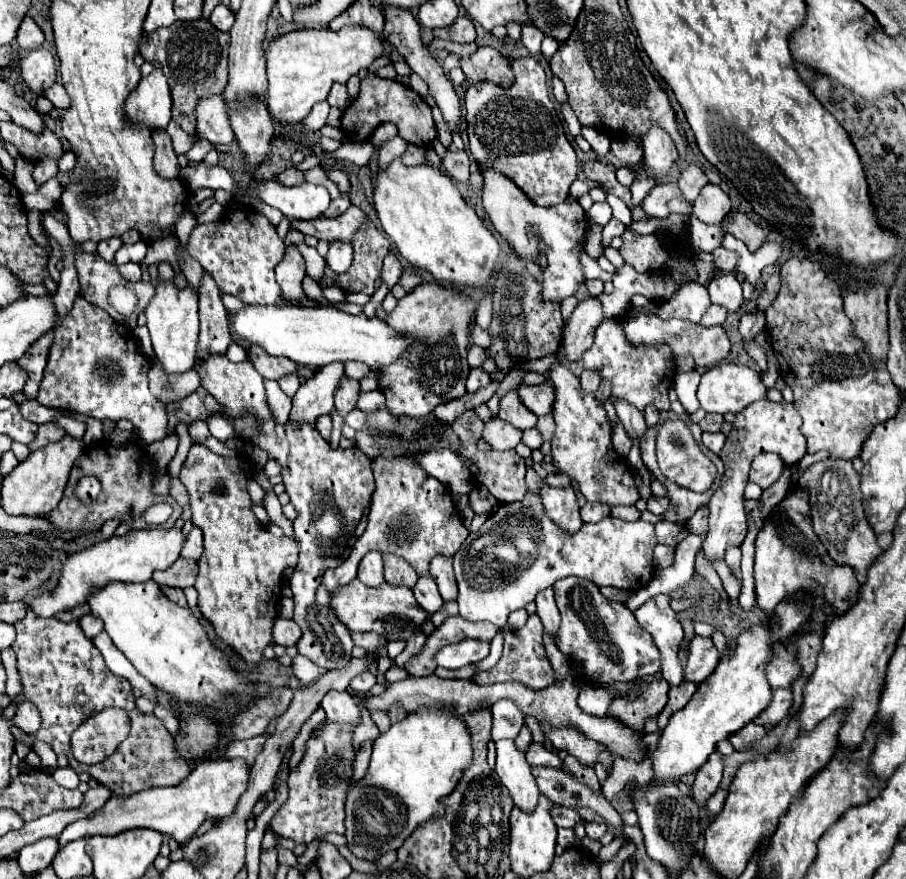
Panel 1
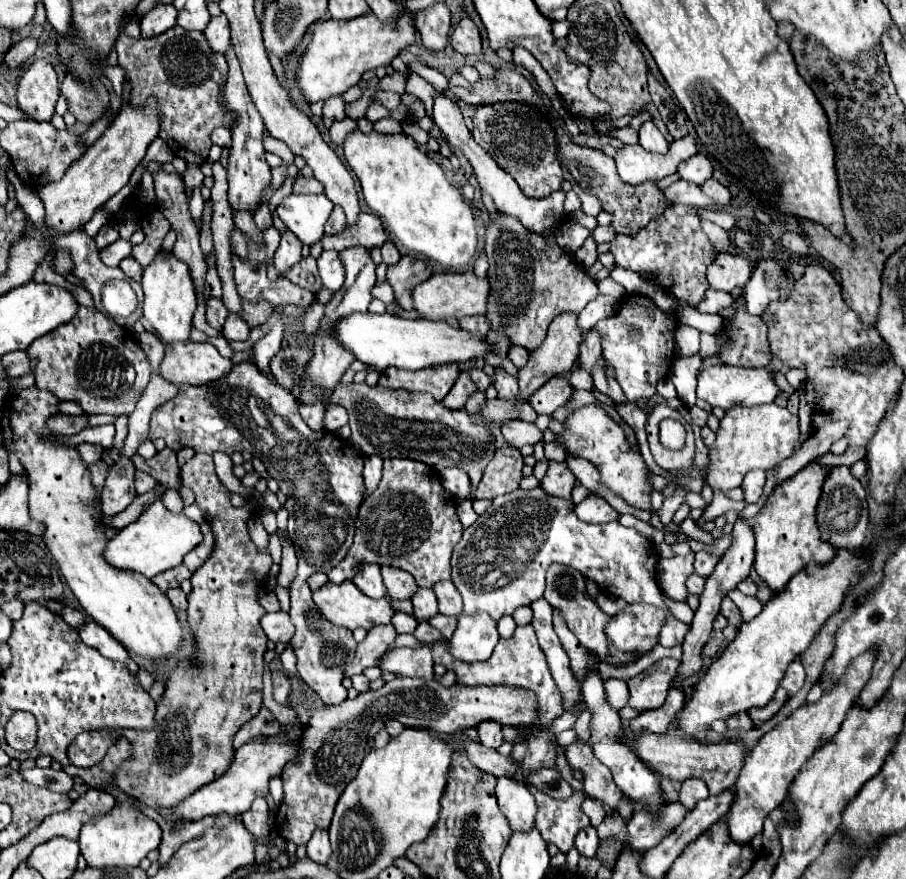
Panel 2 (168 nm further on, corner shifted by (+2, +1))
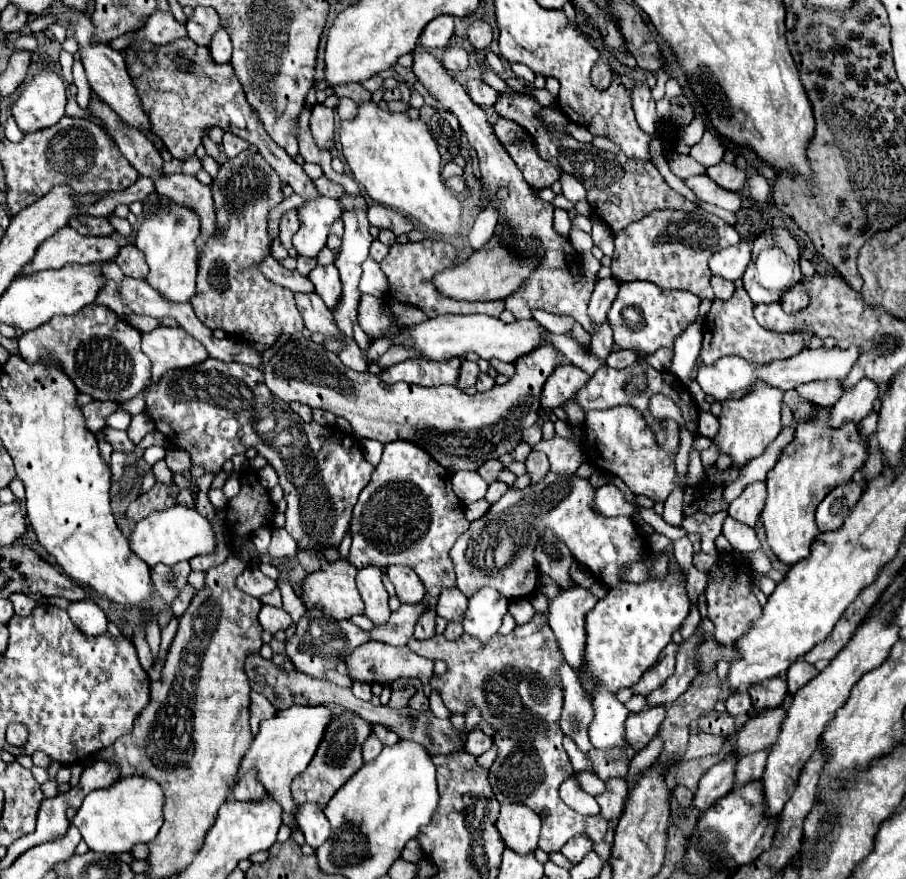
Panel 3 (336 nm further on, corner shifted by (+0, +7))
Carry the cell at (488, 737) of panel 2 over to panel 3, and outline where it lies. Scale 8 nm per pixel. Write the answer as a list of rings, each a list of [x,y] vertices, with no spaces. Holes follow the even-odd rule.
[[[472,730],[470,734],[468,734],[468,738],[466,738],[466,752],[468,754],[472,754],[472,756],[480,756],[480,754],[484,754],[486,750],[490,750],[490,746],[492,746],[492,738],[490,736],[486,736],[482,730]]]

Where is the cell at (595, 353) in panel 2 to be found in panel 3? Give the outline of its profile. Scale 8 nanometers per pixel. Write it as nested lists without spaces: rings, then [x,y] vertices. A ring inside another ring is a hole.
[[[604,278],[604,280],[596,282],[594,292],[592,292],[592,300],[590,300],[590,306],[588,306],[588,314],[596,322],[594,332],[606,320],[606,314],[608,314],[608,310],[612,306],[612,300],[618,294],[618,286],[620,284],[614,278]]]

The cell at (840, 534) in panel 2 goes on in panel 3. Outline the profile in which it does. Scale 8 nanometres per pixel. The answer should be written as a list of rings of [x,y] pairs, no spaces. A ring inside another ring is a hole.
[[[846,482],[836,486],[816,508],[816,524],[820,532],[830,532],[842,526],[844,514],[858,502],[862,496],[862,486],[856,482]]]

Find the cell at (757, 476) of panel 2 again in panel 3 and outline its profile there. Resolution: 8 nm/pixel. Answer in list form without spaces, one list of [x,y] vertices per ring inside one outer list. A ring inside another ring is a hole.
[[[766,482],[748,484],[746,490],[730,504],[728,514],[734,520],[754,528],[758,524],[762,508],[764,508],[764,500],[766,500]]]

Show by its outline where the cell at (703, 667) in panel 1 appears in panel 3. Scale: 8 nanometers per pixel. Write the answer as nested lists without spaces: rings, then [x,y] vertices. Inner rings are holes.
[[[696,552],[694,554],[694,566],[700,572],[706,572],[708,576],[708,584],[704,590],[706,596],[707,613],[711,612],[712,620],[715,613],[716,616],[716,632],[714,638],[720,644],[736,644],[738,638],[742,638],[742,634],[748,632],[750,624],[754,620],[758,620],[758,616],[762,616],[762,606],[756,600],[754,592],[752,592],[752,584],[754,584],[754,568],[750,566],[750,562],[742,556],[738,556],[736,552],[718,552],[718,554],[706,554],[706,552]]]

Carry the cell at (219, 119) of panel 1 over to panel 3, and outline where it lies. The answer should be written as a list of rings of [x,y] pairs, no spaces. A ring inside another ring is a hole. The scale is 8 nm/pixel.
[[[226,132],[226,134],[224,134],[222,150],[224,150],[226,158],[234,158],[234,156],[238,156],[238,154],[240,154],[242,150],[246,150],[246,148],[248,148],[248,142],[240,140],[238,136],[234,136],[234,134],[230,134],[230,132]]]

